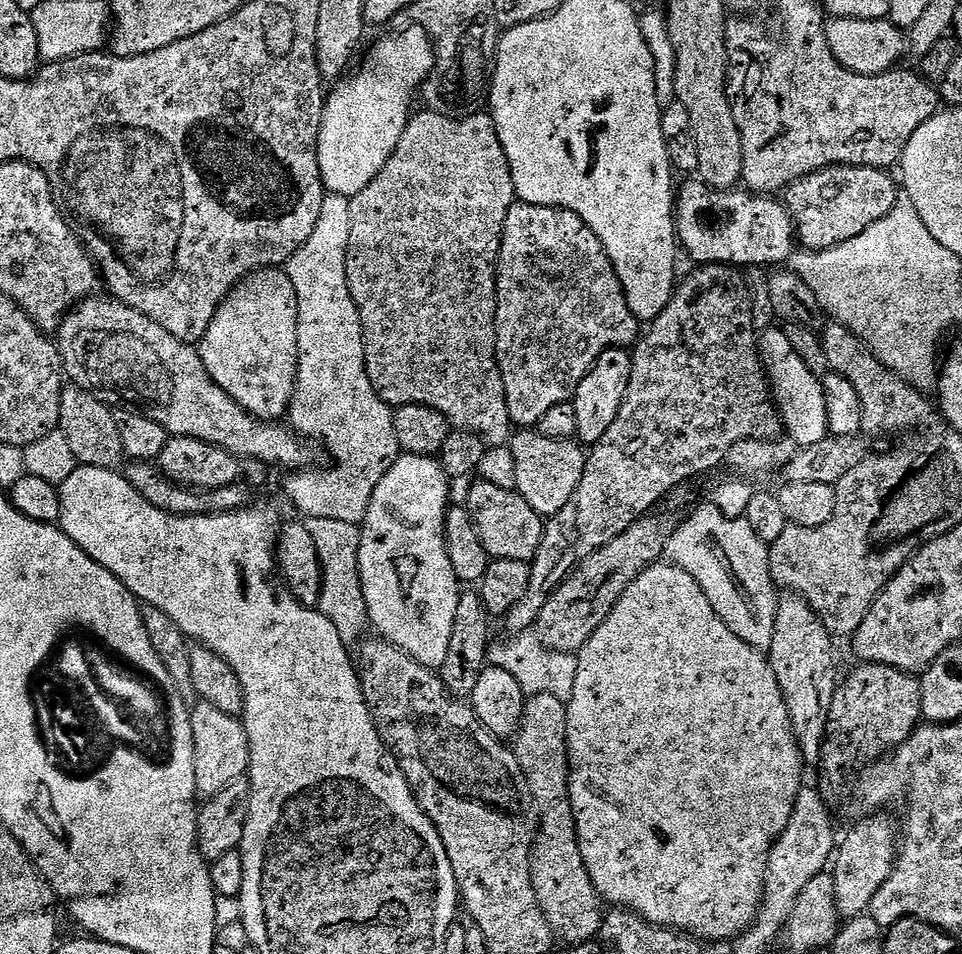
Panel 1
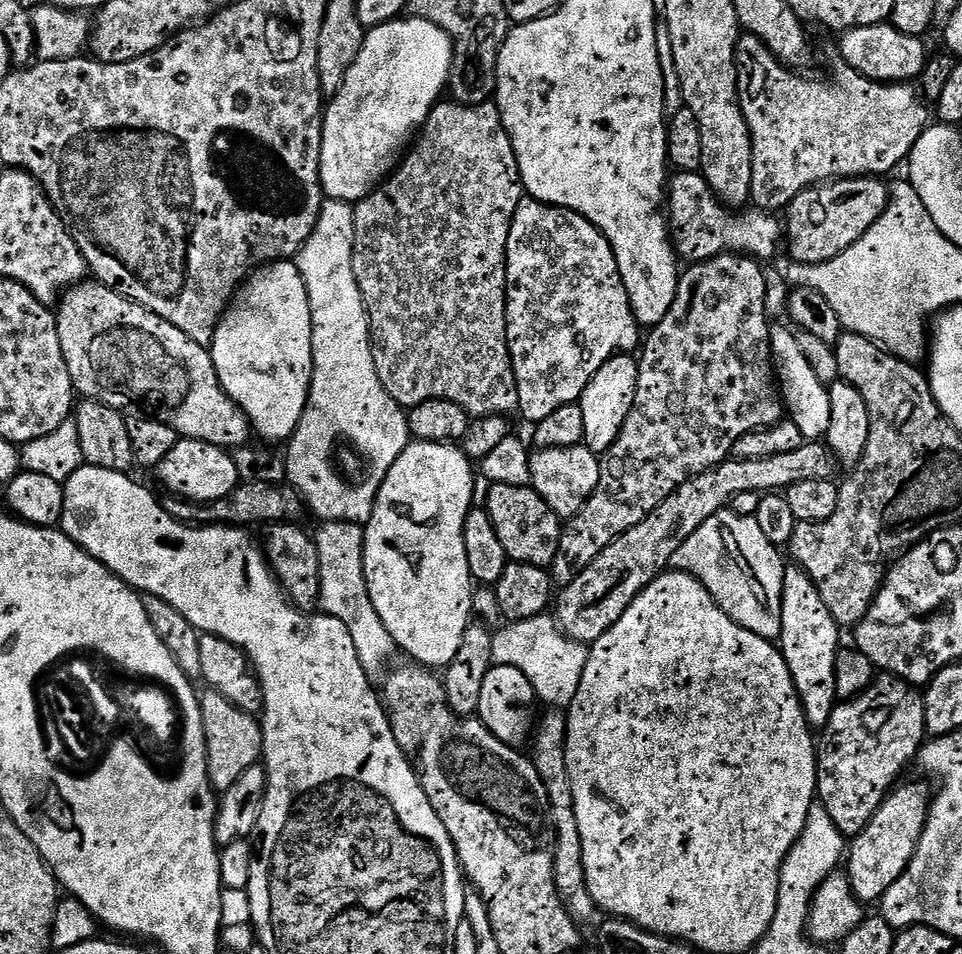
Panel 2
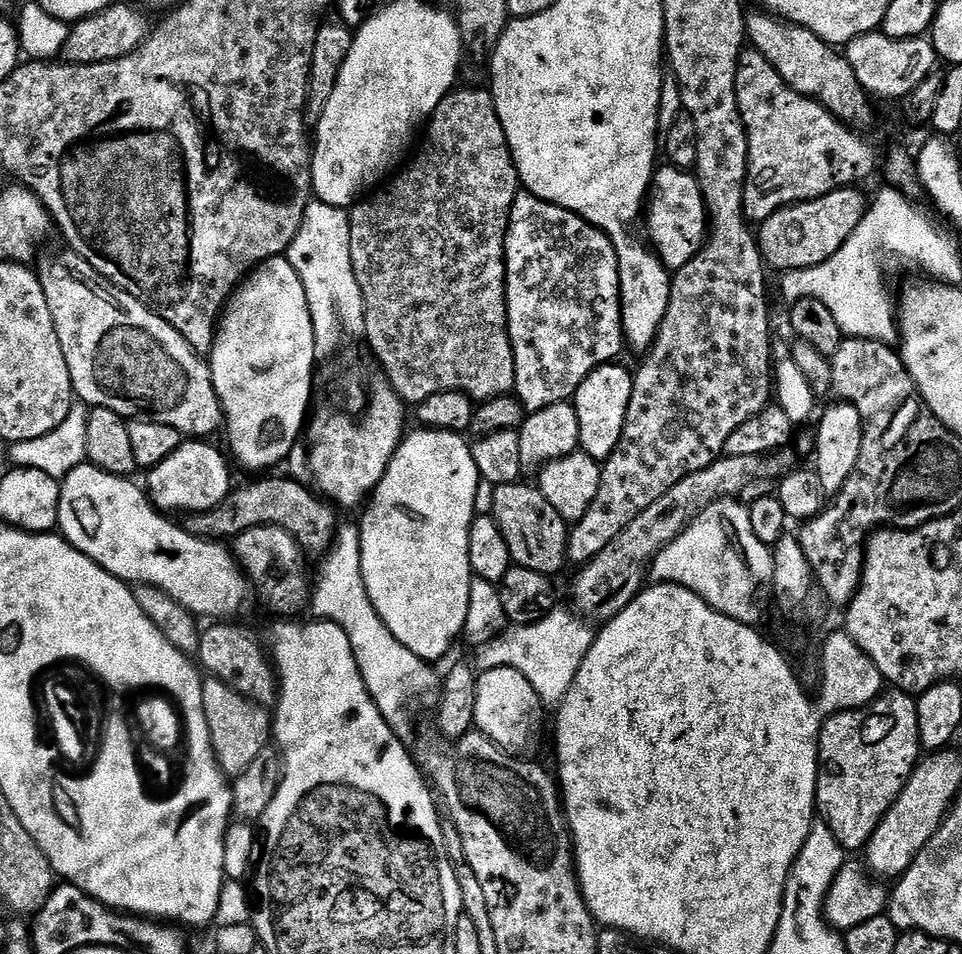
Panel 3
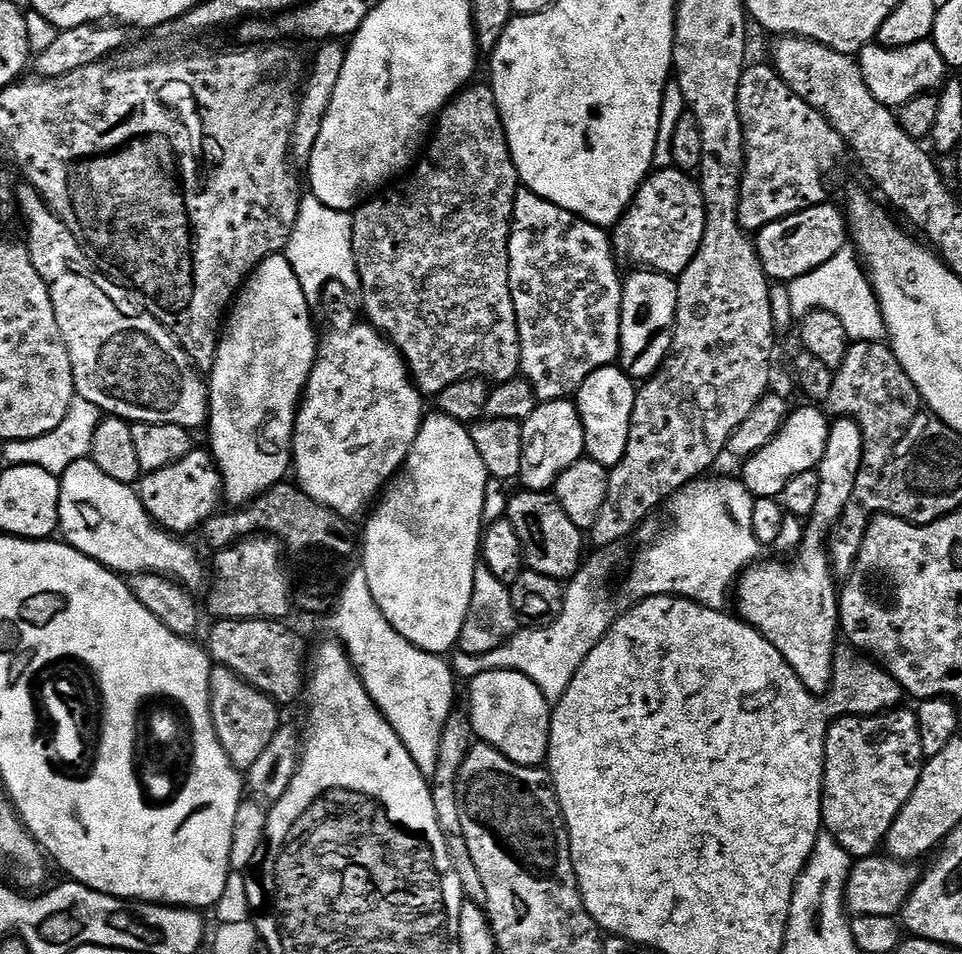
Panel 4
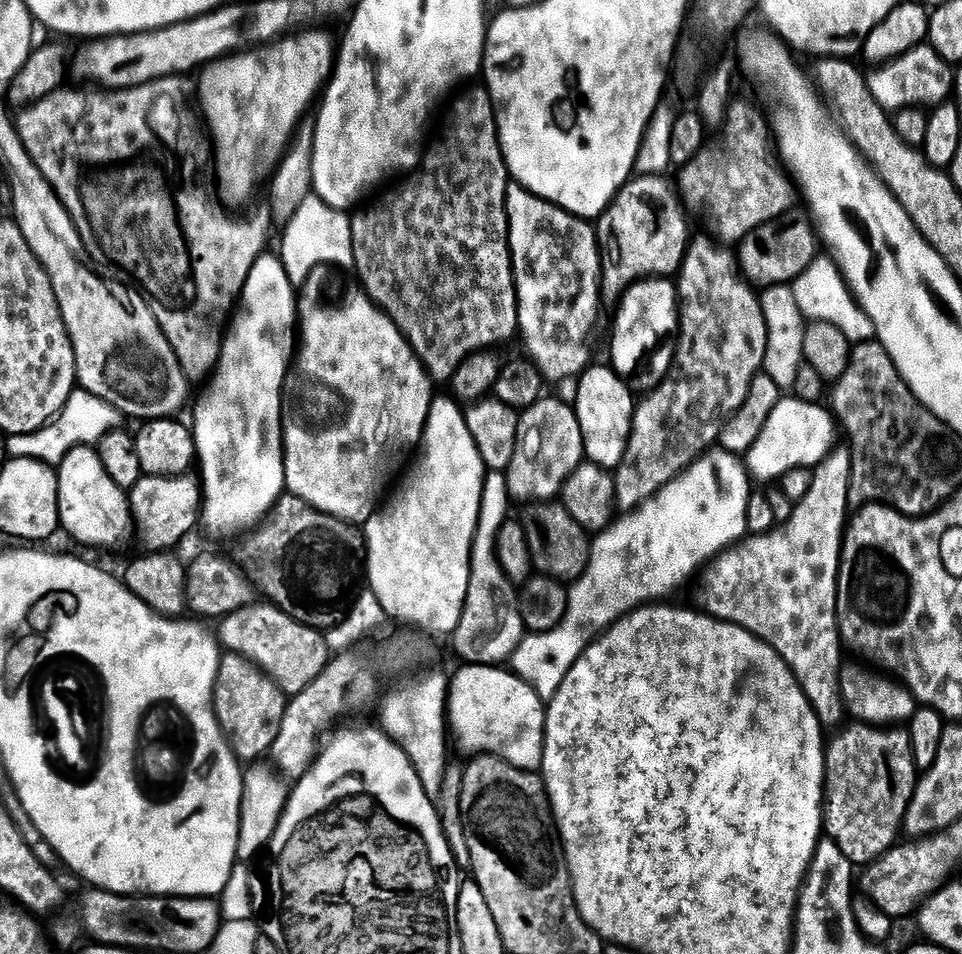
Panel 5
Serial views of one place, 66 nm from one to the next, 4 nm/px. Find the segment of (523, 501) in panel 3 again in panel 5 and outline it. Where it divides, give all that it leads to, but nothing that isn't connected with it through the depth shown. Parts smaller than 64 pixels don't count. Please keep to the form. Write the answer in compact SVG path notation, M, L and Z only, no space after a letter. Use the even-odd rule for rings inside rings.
M560 502L529 503L524 509L522 523L530 546L533 569L541 576L561 582L575 582L586 570L590 558L589 533L584 531Z

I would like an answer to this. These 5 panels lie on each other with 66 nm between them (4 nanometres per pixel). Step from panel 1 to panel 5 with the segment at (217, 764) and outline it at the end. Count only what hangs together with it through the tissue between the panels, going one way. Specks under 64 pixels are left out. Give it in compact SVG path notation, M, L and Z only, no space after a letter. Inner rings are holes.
M221 655L216 689L212 692L212 708L237 760L256 762L259 756L271 753L274 738L278 738L278 730L282 730L288 702L289 697L251 661L241 656Z

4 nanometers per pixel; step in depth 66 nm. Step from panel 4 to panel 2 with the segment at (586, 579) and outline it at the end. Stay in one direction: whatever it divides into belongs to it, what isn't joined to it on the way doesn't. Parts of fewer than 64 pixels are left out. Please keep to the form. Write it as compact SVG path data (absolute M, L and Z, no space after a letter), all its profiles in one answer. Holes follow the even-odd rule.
M541 614L529 620L518 620L492 632L493 665L501 664L518 670L528 679L531 695L552 710L569 707L578 690L582 670L588 661L588 648L577 640L569 640L551 615Z

